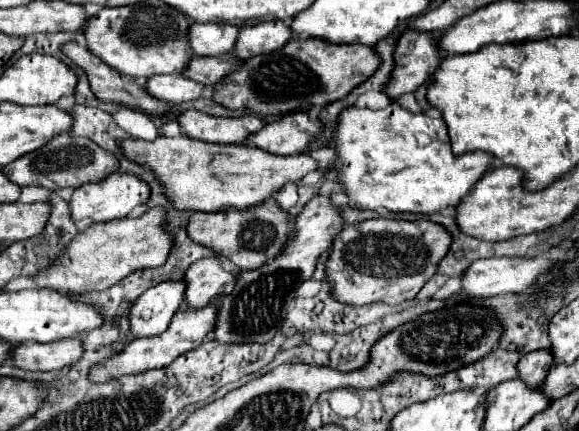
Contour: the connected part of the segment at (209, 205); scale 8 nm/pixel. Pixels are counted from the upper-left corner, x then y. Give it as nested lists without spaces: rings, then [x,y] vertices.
[[[159,137],[155,141],[121,141],[123,153],[135,161],[145,163],[167,189],[177,209],[185,211],[221,211],[225,207],[251,209],[273,197],[287,183],[301,181],[309,171],[317,171],[317,161],[309,155],[279,157],[251,145],[217,145],[193,141],[191,137]]]

